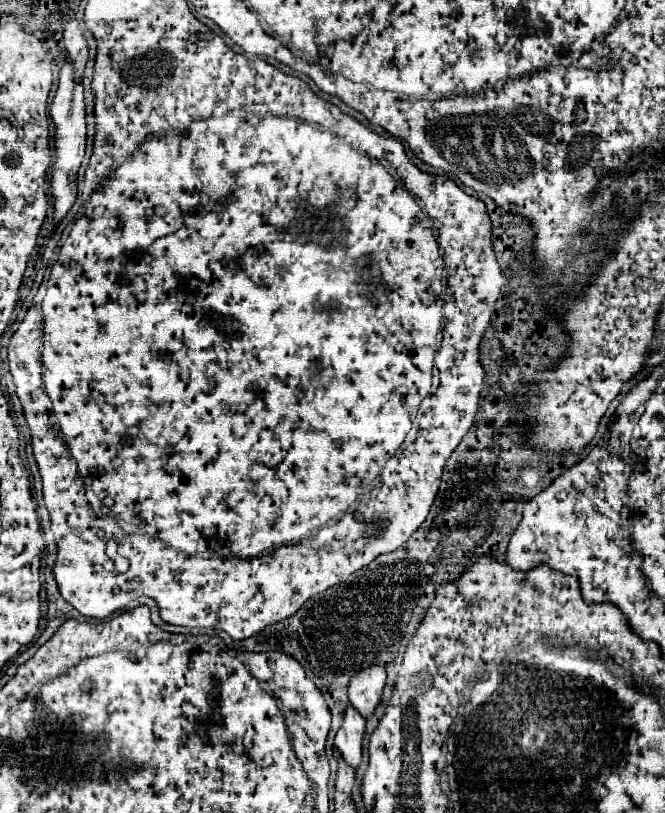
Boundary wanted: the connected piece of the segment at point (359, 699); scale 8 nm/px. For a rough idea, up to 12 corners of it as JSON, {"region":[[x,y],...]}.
{"region":[[383,666],[351,678],[349,702],[367,720],[385,690]]}

